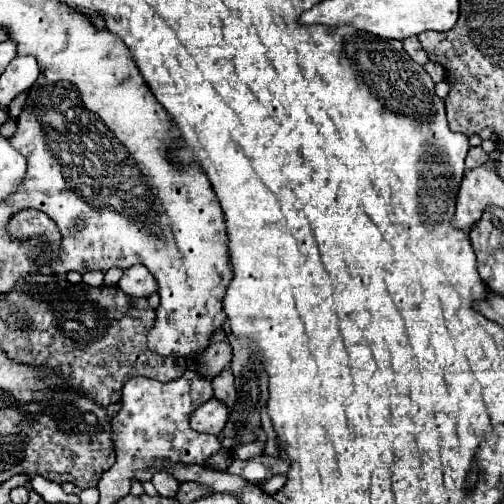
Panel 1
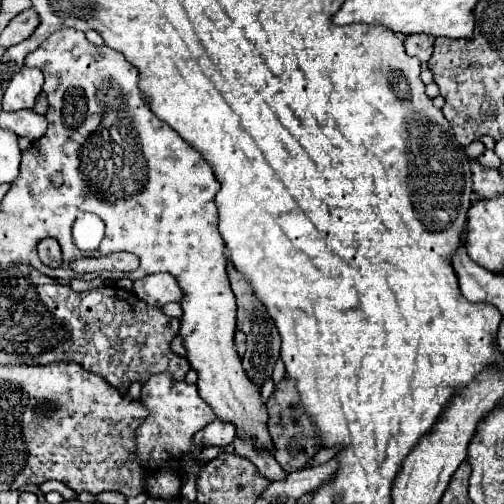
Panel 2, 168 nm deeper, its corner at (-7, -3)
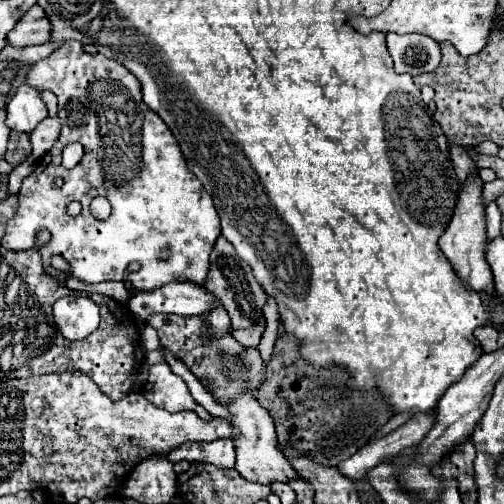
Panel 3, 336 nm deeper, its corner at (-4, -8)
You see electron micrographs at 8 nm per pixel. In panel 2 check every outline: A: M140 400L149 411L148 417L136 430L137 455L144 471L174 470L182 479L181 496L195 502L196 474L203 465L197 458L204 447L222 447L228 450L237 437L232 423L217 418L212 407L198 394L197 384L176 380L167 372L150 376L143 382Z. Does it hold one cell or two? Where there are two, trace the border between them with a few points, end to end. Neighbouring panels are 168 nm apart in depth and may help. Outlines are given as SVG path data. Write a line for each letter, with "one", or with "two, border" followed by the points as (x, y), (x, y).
A: two, border (216, 418), (206, 424), (191, 438), (201, 448)

